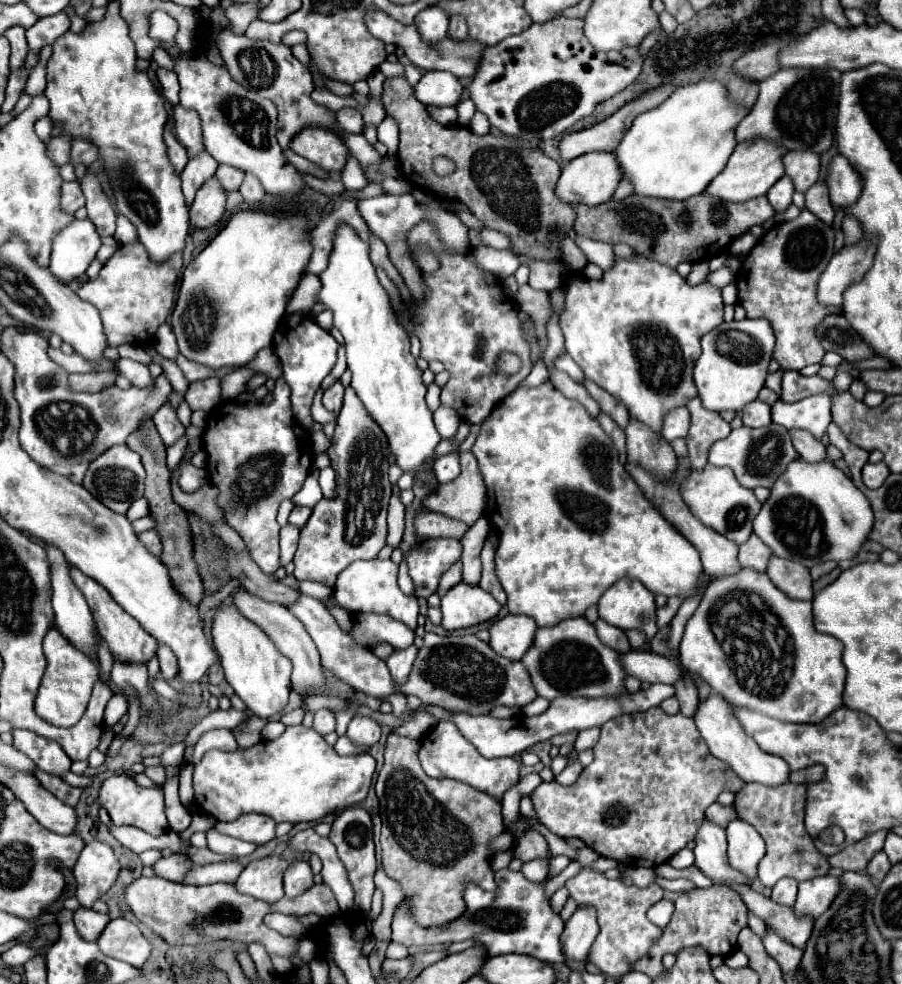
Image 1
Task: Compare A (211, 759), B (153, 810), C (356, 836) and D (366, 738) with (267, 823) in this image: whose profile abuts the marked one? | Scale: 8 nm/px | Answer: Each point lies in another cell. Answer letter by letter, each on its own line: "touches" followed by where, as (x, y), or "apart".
A: touches (249, 812)
B: apart
C: apart
D: apart

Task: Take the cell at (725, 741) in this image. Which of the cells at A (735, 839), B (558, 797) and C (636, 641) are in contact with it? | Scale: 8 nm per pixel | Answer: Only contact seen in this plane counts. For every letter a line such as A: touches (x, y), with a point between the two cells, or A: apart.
A: apart
B: touches (716, 756)
C: apart

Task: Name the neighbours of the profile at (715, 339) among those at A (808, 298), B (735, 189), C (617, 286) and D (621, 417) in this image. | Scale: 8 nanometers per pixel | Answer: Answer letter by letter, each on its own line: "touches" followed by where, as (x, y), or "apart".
A: touches (771, 328)
B: apart
C: touches (699, 357)
D: apart

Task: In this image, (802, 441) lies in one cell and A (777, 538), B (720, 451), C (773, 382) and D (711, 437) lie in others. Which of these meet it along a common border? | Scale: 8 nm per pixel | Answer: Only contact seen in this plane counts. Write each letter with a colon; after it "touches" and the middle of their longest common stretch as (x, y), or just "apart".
A: touches (812, 463)
B: touches (793, 444)
C: apart
D: apart

